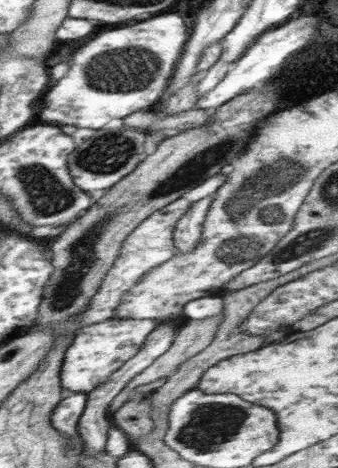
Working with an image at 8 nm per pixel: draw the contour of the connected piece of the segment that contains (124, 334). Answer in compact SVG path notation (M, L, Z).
M111 319L93 324L79 332L65 359L63 383L65 390L83 392L86 395L109 383L113 375L120 371L129 360L140 355L149 336L157 330L161 322L157 319Z

